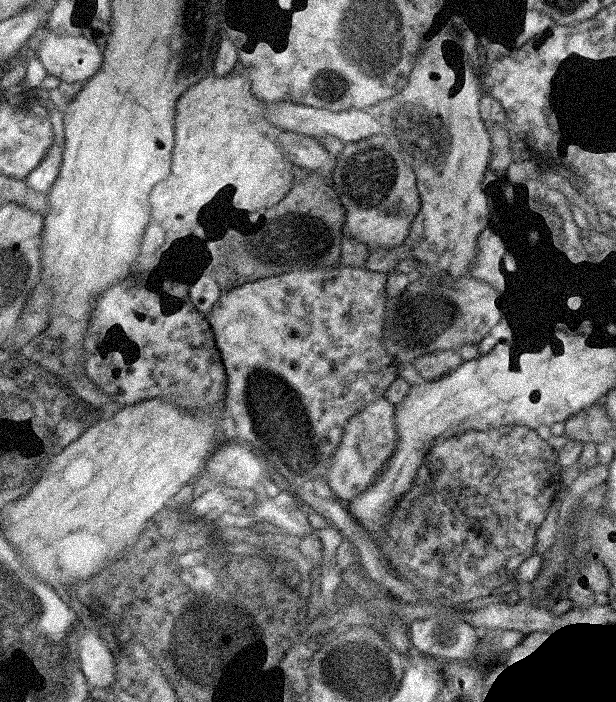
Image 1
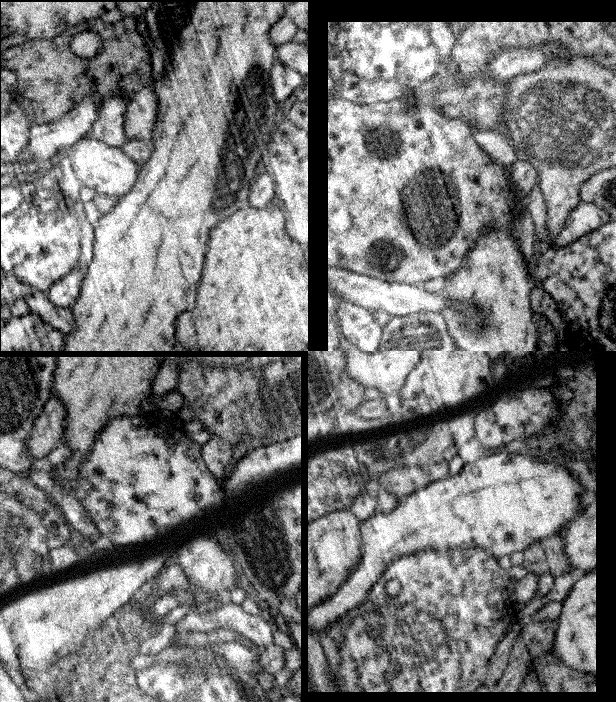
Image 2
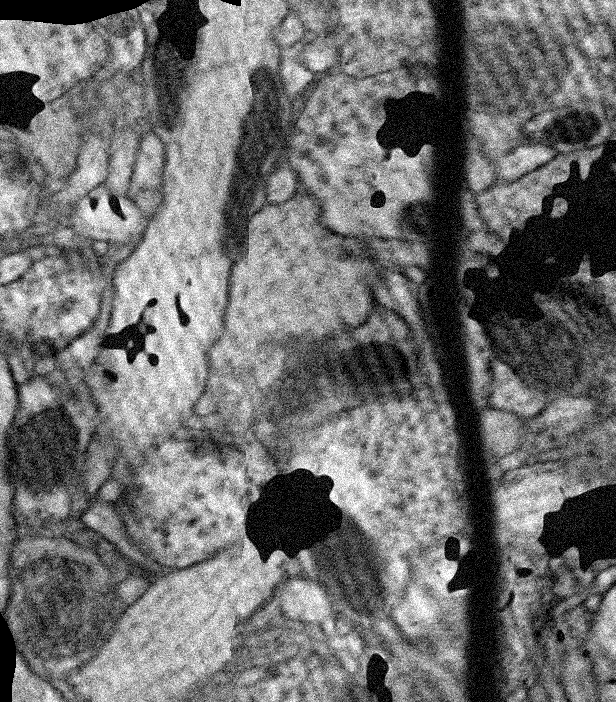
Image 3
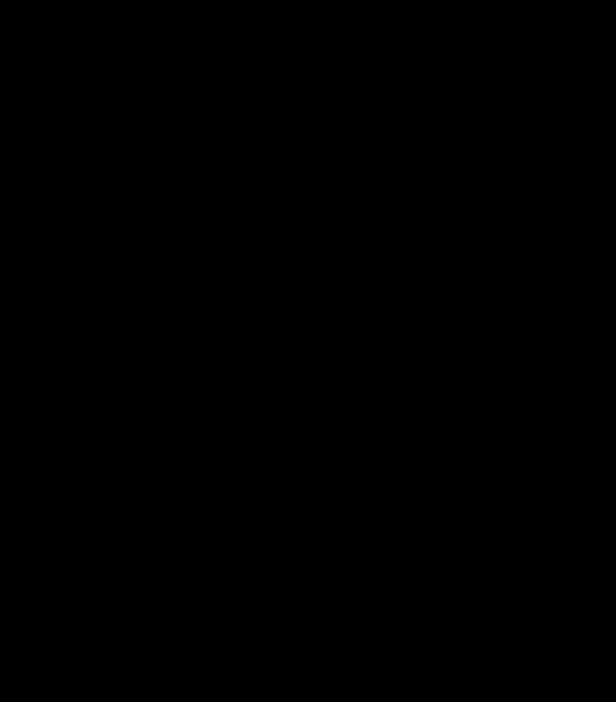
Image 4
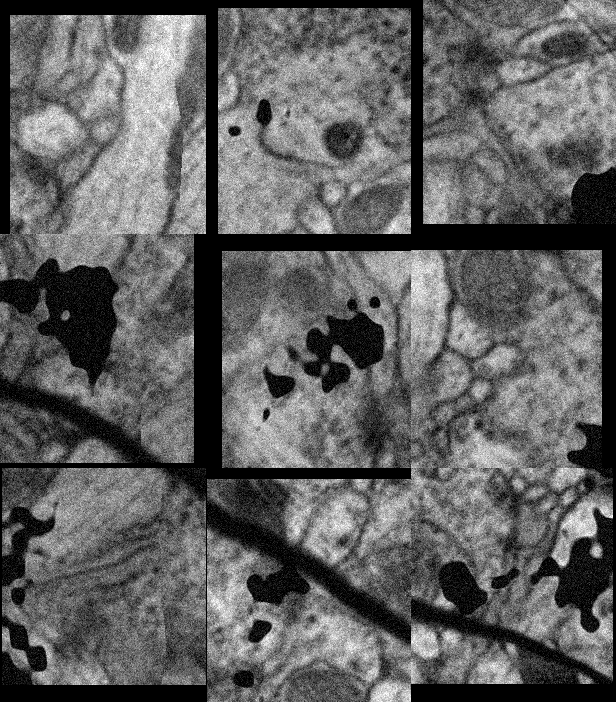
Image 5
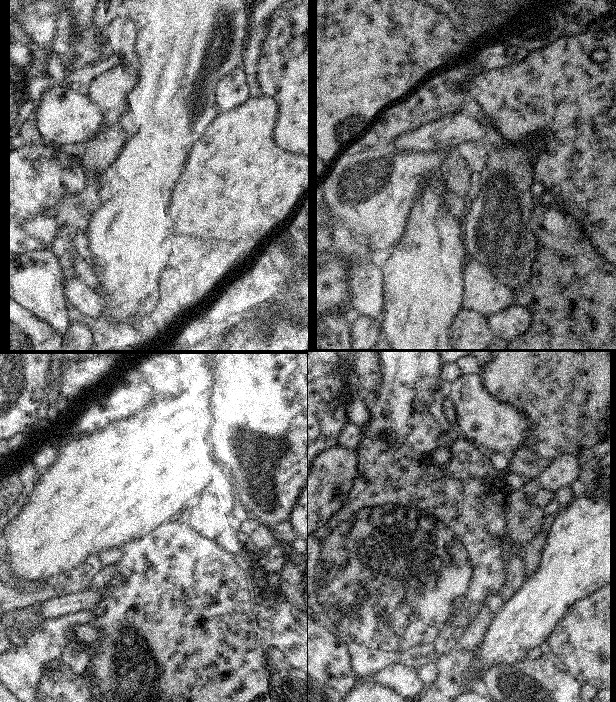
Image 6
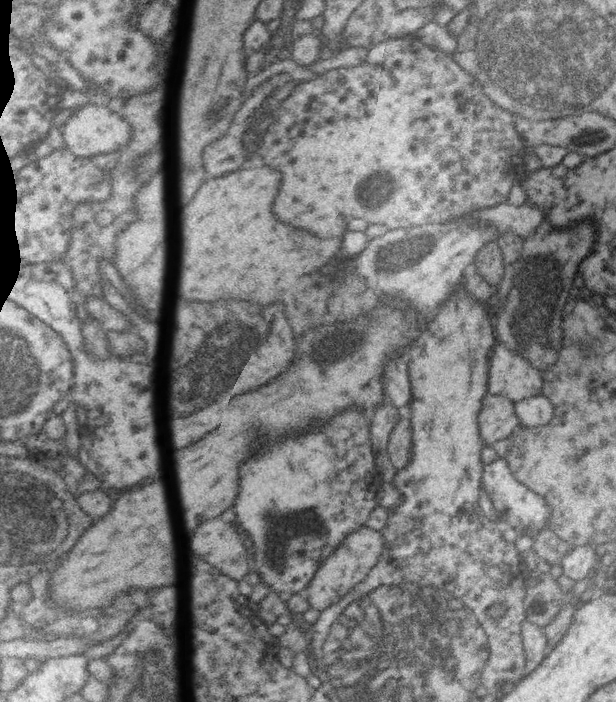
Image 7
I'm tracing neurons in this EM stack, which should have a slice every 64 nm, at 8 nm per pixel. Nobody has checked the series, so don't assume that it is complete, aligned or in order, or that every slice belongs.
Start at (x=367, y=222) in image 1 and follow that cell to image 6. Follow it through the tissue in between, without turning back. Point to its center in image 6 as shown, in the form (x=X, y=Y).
(x=374, y=192)

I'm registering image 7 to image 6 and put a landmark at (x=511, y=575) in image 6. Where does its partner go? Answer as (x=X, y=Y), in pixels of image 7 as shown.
(x=527, y=660)

